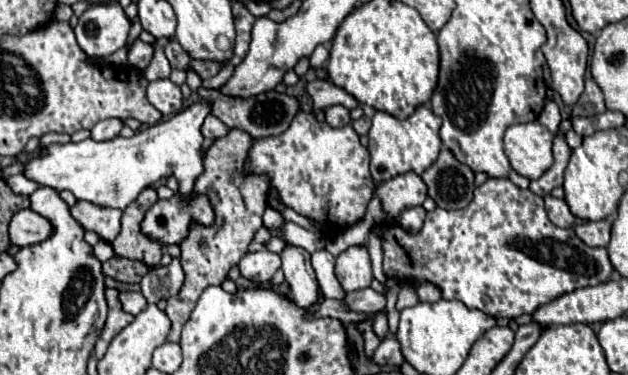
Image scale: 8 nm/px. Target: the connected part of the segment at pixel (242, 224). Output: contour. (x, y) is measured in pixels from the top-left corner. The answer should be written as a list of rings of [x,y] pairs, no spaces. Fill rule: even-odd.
[[[231,129],[225,137],[217,139],[203,157],[203,173],[197,177],[191,195],[205,195],[213,205],[215,219],[213,225],[193,225],[189,229],[189,237],[181,243],[181,267],[185,273],[185,281],[175,297],[167,299],[167,317],[171,319],[171,331],[167,341],[179,343],[181,329],[189,319],[199,295],[209,285],[219,285],[229,269],[241,261],[247,253],[247,247],[255,235],[255,231],[263,225],[261,217],[267,209],[267,191],[271,187],[267,175],[245,173],[245,165],[249,159],[249,149],[253,145],[253,137],[241,129]]]

